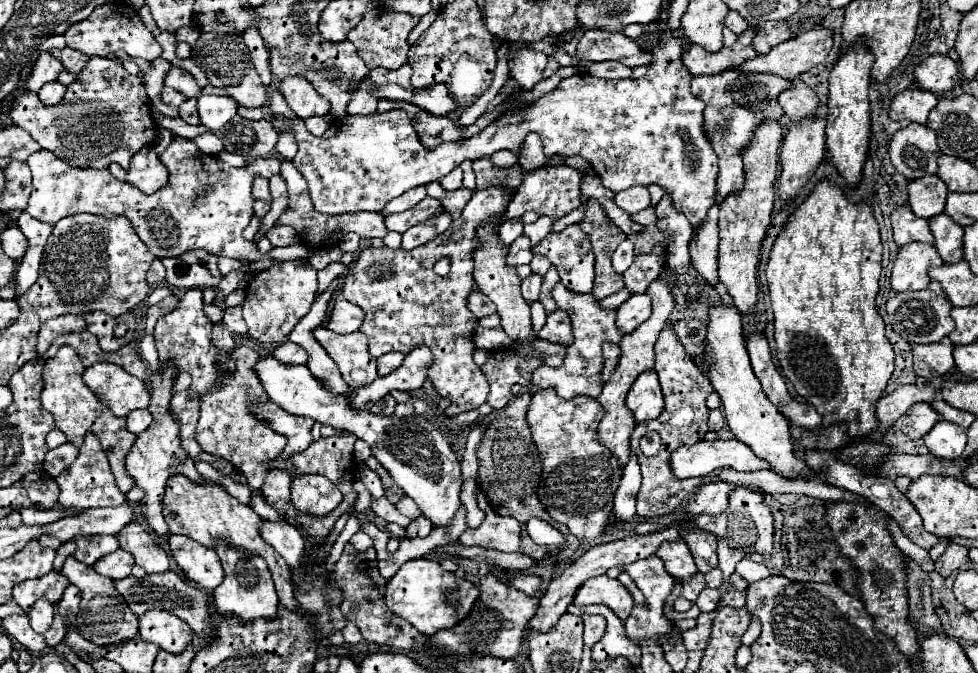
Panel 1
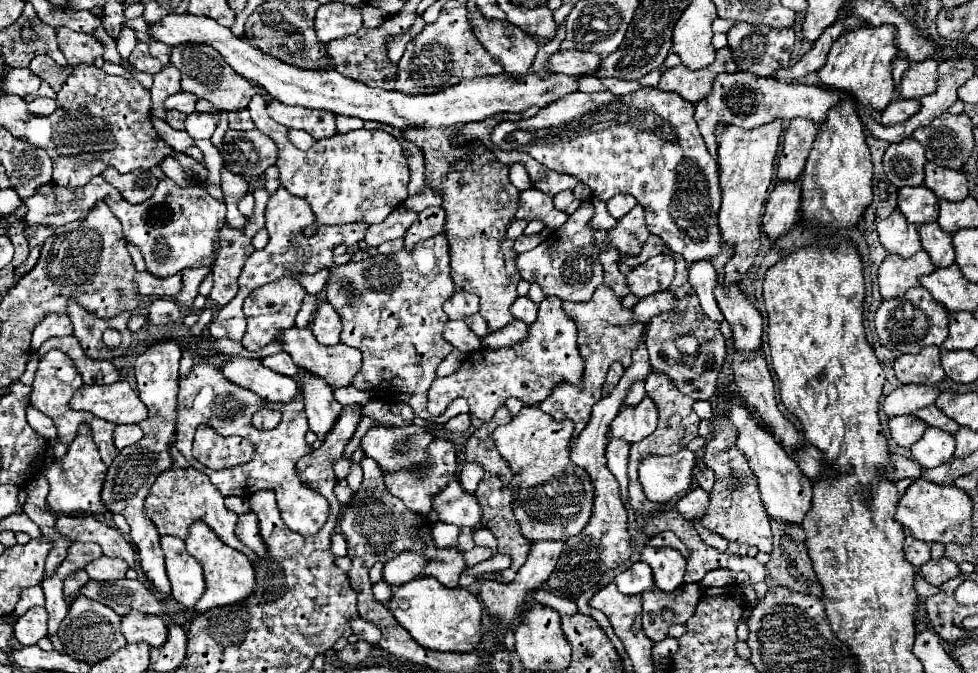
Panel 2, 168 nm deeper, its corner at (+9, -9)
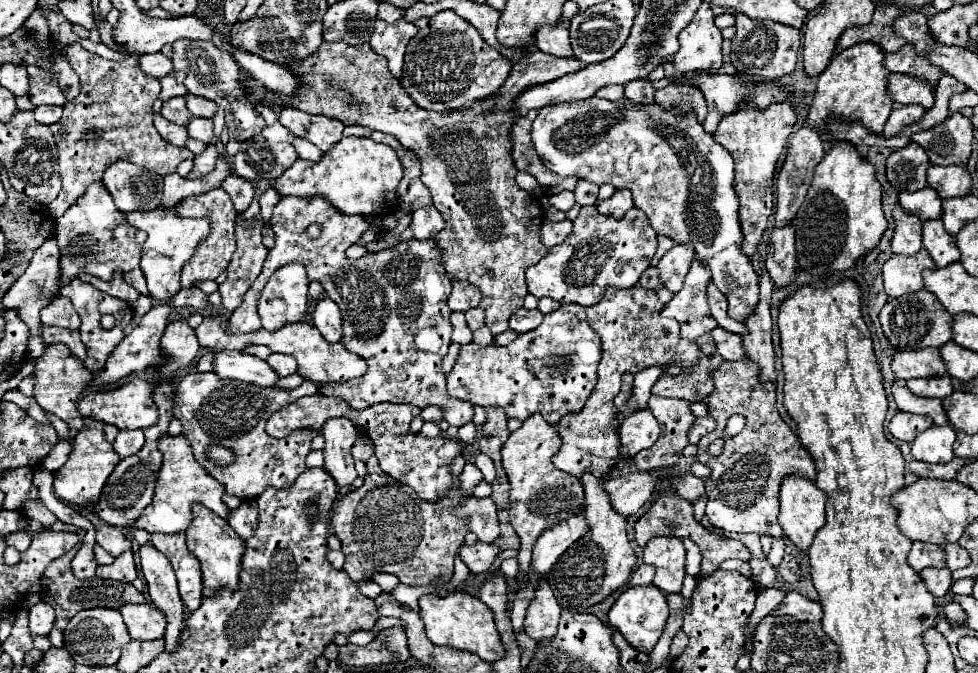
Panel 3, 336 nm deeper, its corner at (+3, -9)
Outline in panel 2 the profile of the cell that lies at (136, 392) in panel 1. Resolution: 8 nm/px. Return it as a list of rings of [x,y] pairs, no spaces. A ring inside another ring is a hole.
[[[116,381],[112,385],[82,385],[70,399],[70,407],[88,411],[114,425],[140,423],[148,417],[146,405],[128,381]]]

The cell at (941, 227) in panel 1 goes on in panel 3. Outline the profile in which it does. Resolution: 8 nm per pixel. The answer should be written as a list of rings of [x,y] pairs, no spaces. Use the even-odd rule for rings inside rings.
[[[942,219],[924,221],[924,247],[928,249],[930,257],[938,263],[938,267],[950,265],[960,259],[956,239],[950,233],[946,233]]]

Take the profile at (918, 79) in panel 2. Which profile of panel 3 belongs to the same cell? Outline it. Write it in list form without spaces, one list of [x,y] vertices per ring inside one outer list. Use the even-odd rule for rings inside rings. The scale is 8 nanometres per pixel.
[[[888,75],[888,95],[894,103],[900,105],[922,105],[924,109],[934,105],[934,89],[928,87],[922,79],[916,81],[910,75]]]

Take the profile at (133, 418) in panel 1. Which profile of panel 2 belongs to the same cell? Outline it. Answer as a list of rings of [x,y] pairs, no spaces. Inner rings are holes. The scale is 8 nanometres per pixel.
[[[118,425],[114,431],[114,445],[118,449],[134,445],[140,439],[142,439],[142,429],[138,425]]]

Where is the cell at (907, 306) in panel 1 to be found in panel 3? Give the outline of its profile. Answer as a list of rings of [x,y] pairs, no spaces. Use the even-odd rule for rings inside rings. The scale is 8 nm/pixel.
[[[922,289],[916,293],[906,293],[888,303],[880,311],[880,323],[888,341],[900,351],[918,351],[926,347],[942,347],[948,343],[952,331],[952,315],[940,305],[934,293]]]

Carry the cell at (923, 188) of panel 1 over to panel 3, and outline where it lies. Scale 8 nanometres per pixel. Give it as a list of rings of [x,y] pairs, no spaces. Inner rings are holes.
[[[930,187],[920,189],[916,193],[900,193],[900,207],[906,213],[918,215],[922,221],[940,219],[942,217],[942,199]]]

